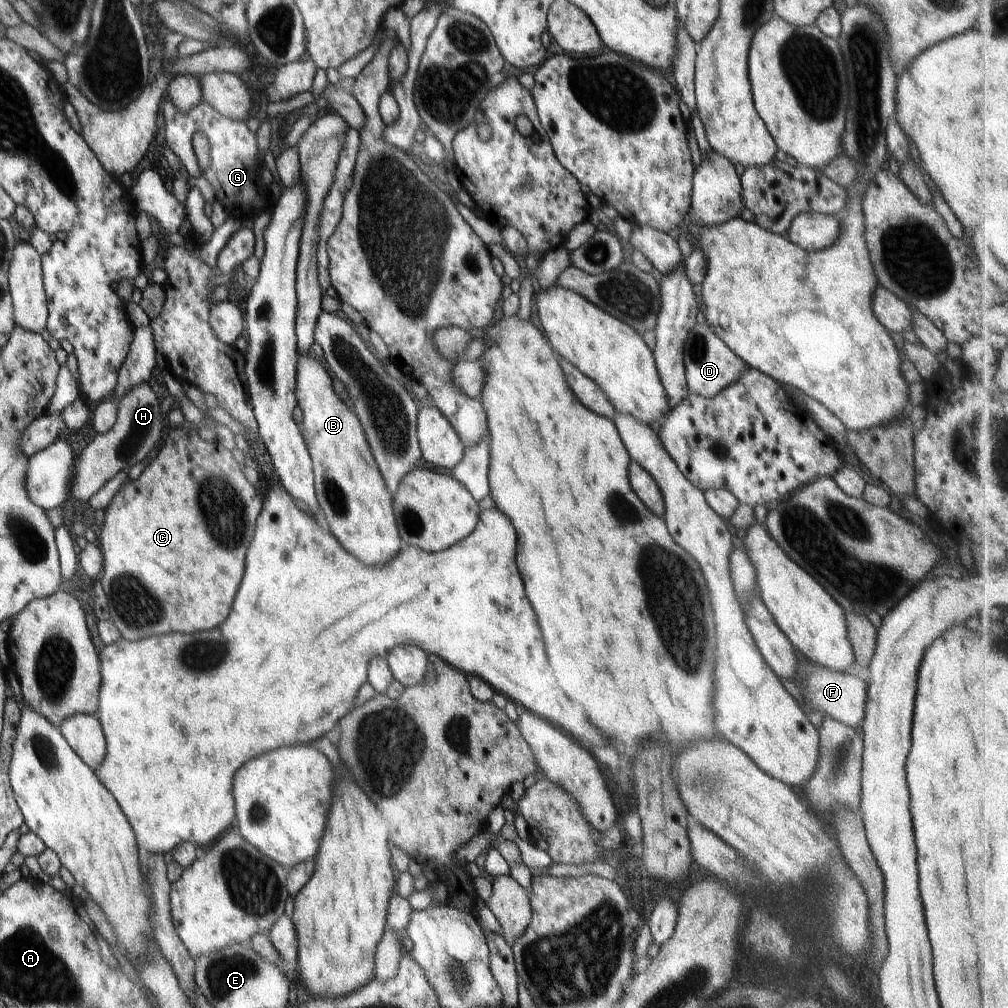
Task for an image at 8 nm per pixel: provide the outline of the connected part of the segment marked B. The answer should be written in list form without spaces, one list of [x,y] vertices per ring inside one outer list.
[[[297,354],[297,360],[294,394],[297,406],[303,414],[300,430],[313,462],[315,493],[323,522],[338,538],[338,542],[341,542],[341,545],[360,562],[366,566],[380,566],[398,554],[404,545],[393,513],[392,495],[372,456],[361,422],[354,411],[351,411],[334,392],[332,376],[326,372],[324,366],[313,354],[310,356]]]

